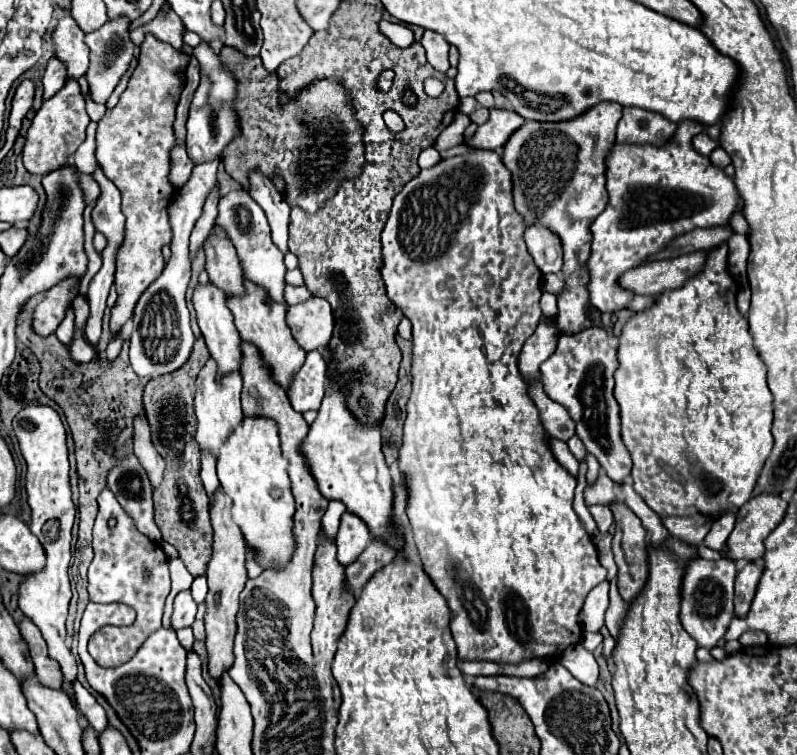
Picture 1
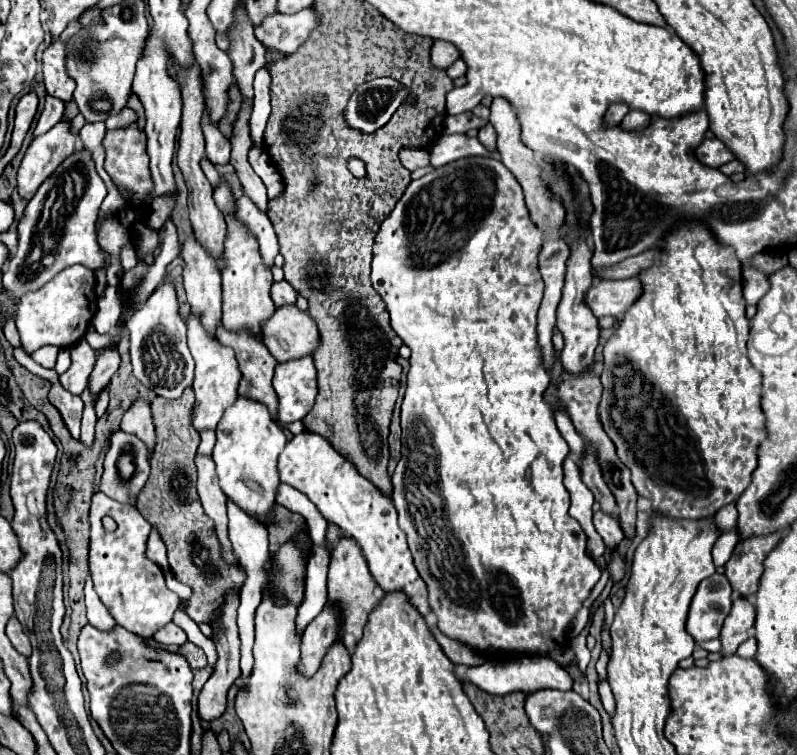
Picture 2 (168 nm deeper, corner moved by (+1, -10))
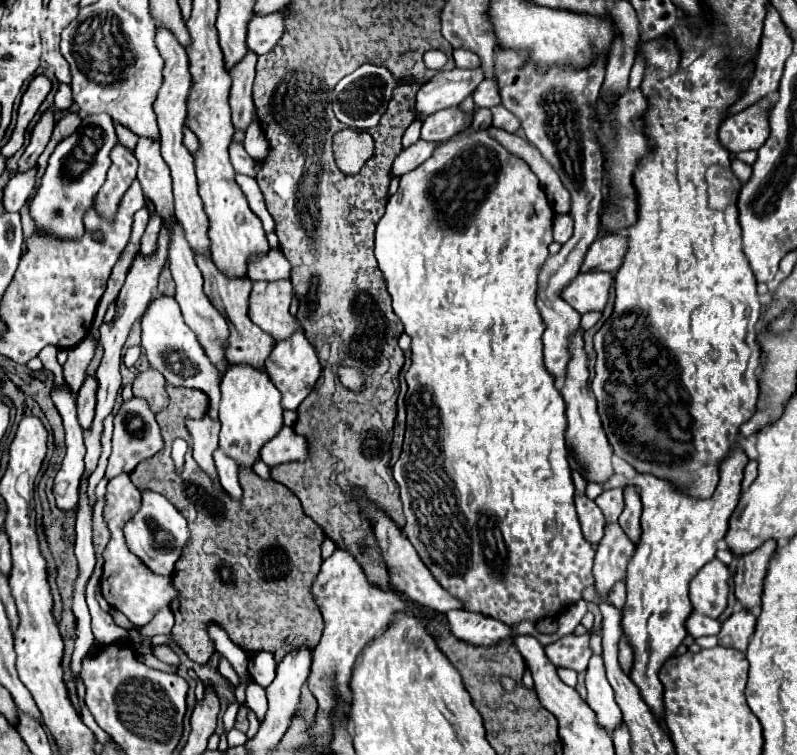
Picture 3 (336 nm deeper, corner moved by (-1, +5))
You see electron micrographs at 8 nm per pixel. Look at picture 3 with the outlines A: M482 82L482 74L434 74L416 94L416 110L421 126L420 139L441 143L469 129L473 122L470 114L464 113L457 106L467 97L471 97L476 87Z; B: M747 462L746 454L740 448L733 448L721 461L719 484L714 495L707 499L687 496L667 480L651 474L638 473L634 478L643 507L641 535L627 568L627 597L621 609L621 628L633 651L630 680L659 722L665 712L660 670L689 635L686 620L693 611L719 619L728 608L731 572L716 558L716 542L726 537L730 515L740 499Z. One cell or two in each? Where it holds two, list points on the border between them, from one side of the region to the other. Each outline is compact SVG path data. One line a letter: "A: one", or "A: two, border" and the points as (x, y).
A: two, border (456, 107), (438, 109), (422, 120)
B: two, border (715, 558), (708, 561), (690, 579), (688, 599), (693, 610)

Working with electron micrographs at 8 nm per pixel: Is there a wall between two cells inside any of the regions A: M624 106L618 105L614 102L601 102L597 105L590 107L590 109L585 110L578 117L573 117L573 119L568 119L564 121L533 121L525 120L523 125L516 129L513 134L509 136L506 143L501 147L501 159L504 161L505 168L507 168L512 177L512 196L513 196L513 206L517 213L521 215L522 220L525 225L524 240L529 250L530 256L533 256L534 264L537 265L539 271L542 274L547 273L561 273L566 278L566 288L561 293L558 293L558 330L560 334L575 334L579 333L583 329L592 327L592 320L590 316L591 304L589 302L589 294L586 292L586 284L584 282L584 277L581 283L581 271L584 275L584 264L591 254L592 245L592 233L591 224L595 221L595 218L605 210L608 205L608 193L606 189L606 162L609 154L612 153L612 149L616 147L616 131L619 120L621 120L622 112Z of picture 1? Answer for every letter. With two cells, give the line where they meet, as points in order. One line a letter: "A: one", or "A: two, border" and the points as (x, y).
A: two, border (526, 228), (533, 224), (539, 224), (551, 231), (560, 240), (563, 251), (561, 272)

